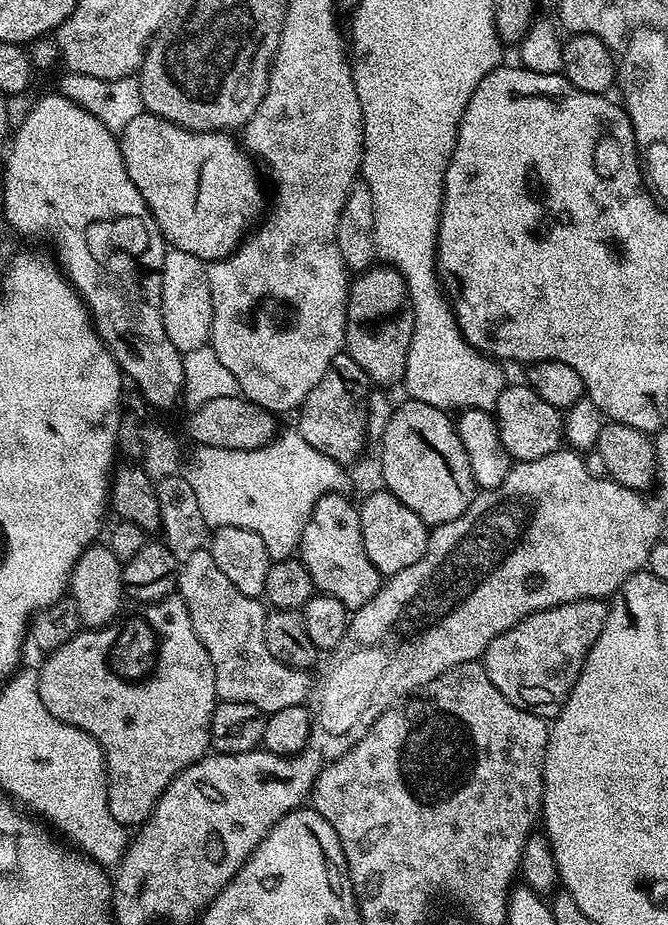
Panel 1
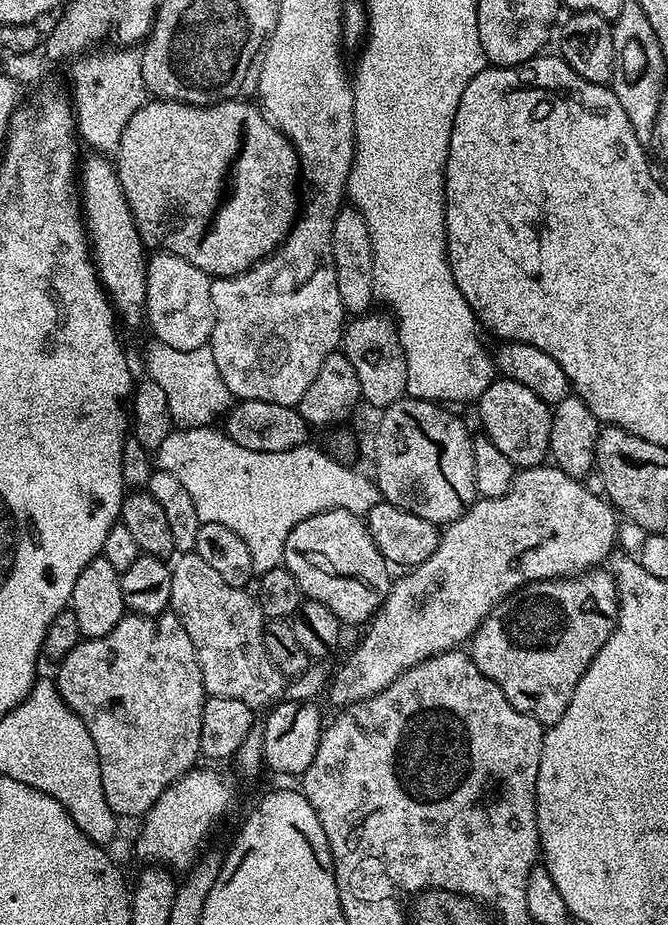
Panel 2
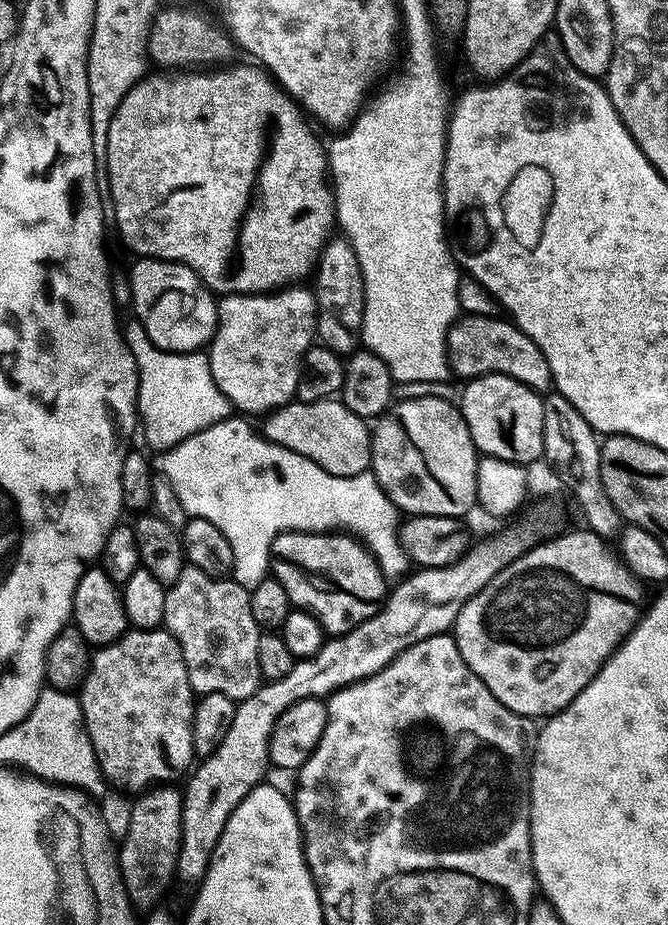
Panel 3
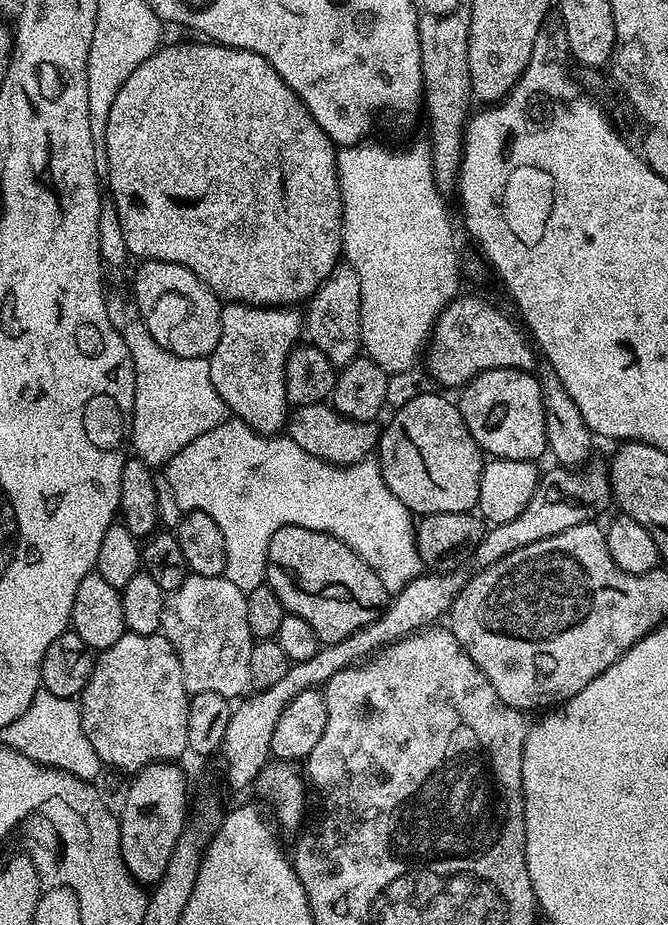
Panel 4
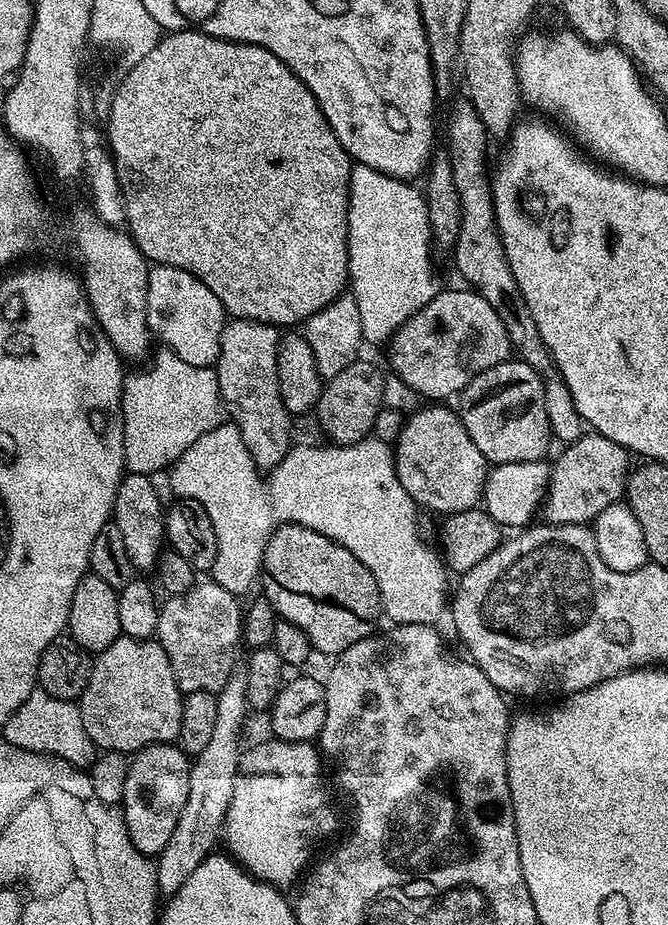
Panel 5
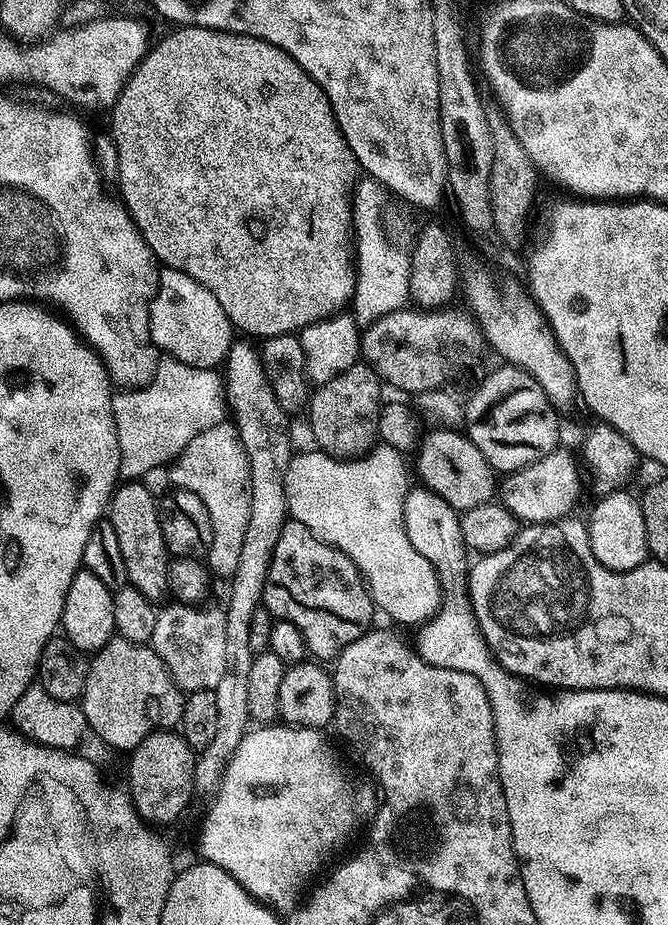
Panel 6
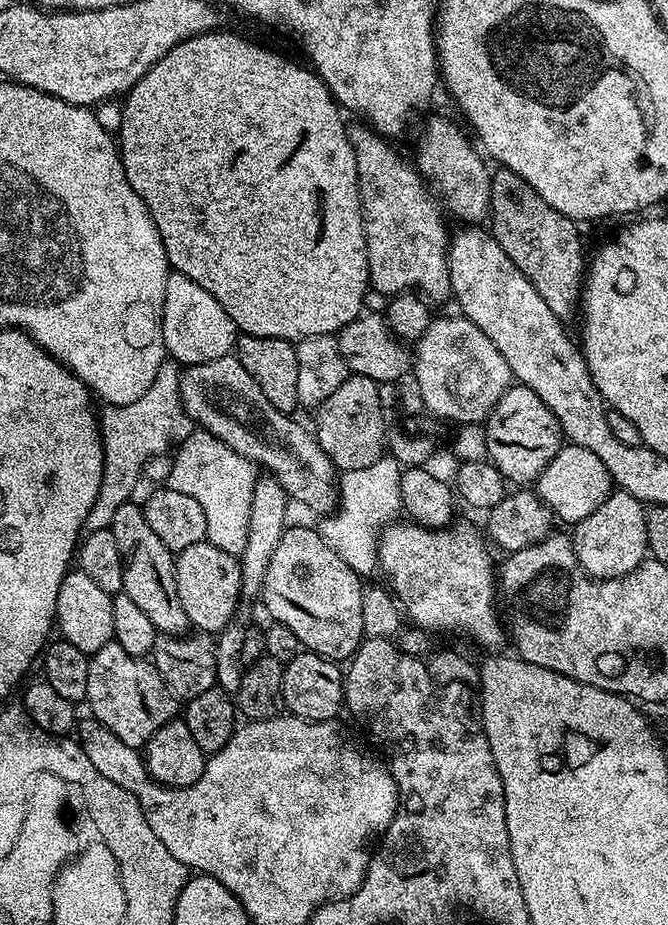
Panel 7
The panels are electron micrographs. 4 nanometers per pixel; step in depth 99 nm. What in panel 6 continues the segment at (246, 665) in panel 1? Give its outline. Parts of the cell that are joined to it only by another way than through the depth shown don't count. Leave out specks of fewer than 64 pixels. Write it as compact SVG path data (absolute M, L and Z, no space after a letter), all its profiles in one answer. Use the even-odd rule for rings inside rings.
M165 603L156 613L150 647L162 658L181 692L210 692L226 671L226 618L218 607Z

